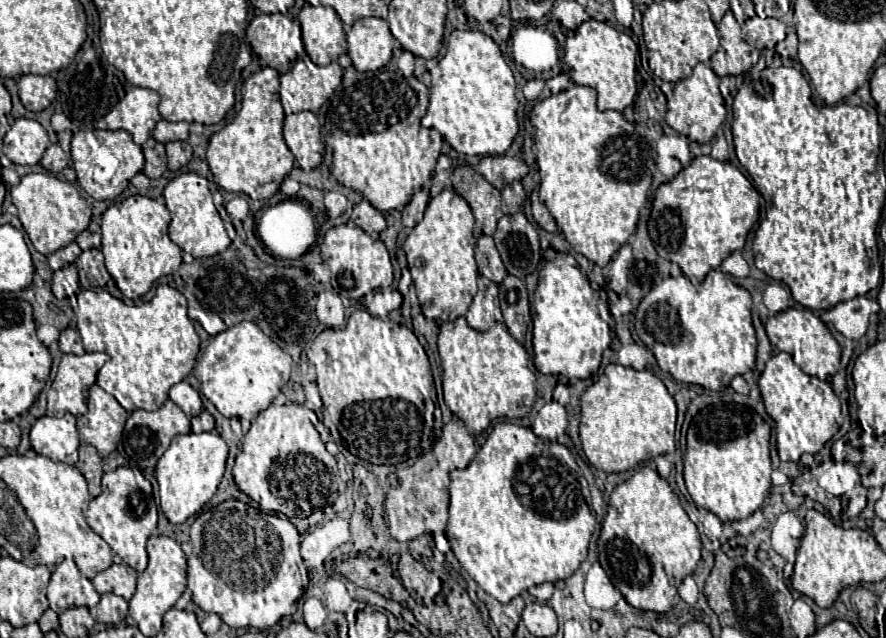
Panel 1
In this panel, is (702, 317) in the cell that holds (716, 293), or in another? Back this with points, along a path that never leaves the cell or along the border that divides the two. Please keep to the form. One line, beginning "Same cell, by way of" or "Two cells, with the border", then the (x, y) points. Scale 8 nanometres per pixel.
Same cell, by way of (704, 303)

